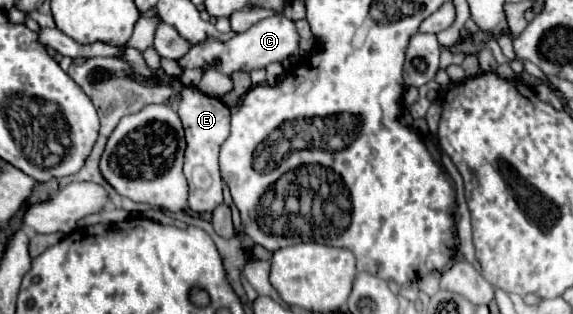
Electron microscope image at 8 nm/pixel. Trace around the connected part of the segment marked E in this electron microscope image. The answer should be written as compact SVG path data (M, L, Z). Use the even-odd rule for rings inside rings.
M183 86L179 92L177 114L185 128L185 166L183 172L189 182L189 208L197 214L211 214L219 204L223 204L223 180L219 172L219 148L229 134L231 112L223 100L203 94L195 86Z

